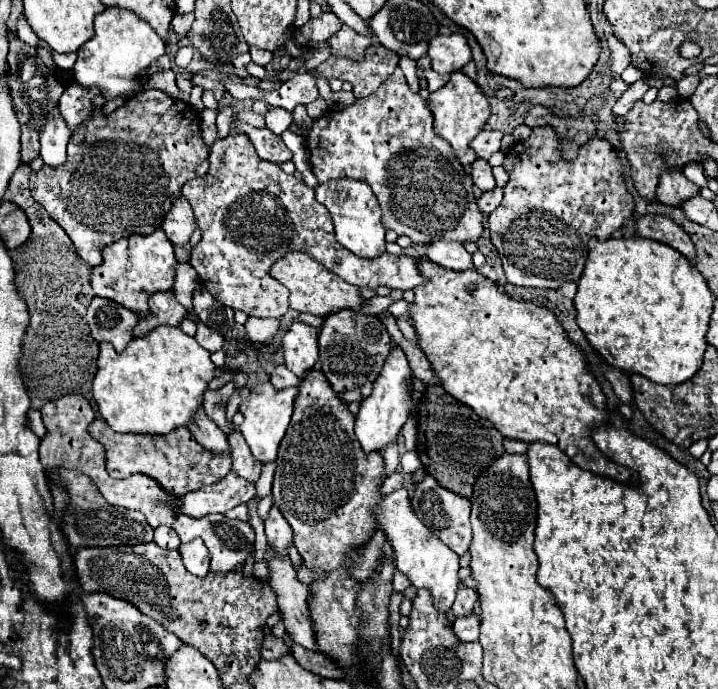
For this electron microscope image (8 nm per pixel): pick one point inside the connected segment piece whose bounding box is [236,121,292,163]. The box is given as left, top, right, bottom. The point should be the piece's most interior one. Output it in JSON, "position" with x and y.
{"position":[271,147]}

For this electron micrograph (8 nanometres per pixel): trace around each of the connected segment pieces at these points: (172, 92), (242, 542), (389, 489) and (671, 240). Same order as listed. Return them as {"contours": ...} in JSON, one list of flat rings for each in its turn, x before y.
{"contours":[[[166,71,166,73,154,73,152,75,152,83,148,83,148,87,156,87,156,89,162,89,164,93,168,93,170,97,178,99,178,85,176,85,176,77,174,77,174,71]],[[212,513,208,517,200,517,200,519,190,517,190,515,182,515,176,521,174,529,180,535,180,541,190,541,196,537,204,539,204,545,210,551,210,571,216,575,238,569,242,563,246,563,246,559,254,551,254,529,246,521,228,519,222,513]],[[394,472,391,476,385,479,380,491,385,495,389,495,396,489,400,489,404,483,404,476,401,472]],[[644,215,638,223,638,233,642,237,666,243,670,247,674,247,676,251,680,251,684,257,688,257,690,261,696,257,696,245,692,243,690,235,678,225,674,223,670,217,662,217,662,215]]]}

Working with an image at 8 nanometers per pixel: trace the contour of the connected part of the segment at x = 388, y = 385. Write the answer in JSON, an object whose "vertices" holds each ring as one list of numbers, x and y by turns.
{"vertices":[[394,343,392,351,388,353,388,357,384,361,384,367,382,367,378,379,374,381,372,395,362,401,360,411,356,415,354,431,356,431,356,437,364,451,384,451,386,445,398,437,400,427,408,421,408,417,412,415,412,407,414,407,414,399,408,391,410,379,412,379,412,367,408,363,408,357,402,351,402,347]]}

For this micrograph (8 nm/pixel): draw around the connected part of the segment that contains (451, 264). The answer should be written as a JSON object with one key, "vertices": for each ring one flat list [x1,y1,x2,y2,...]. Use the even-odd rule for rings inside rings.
{"vertices":[[432,241,426,245,426,257,446,269,452,271,464,271,474,267,472,263,472,255,464,249,462,243,454,243,454,241]]}

